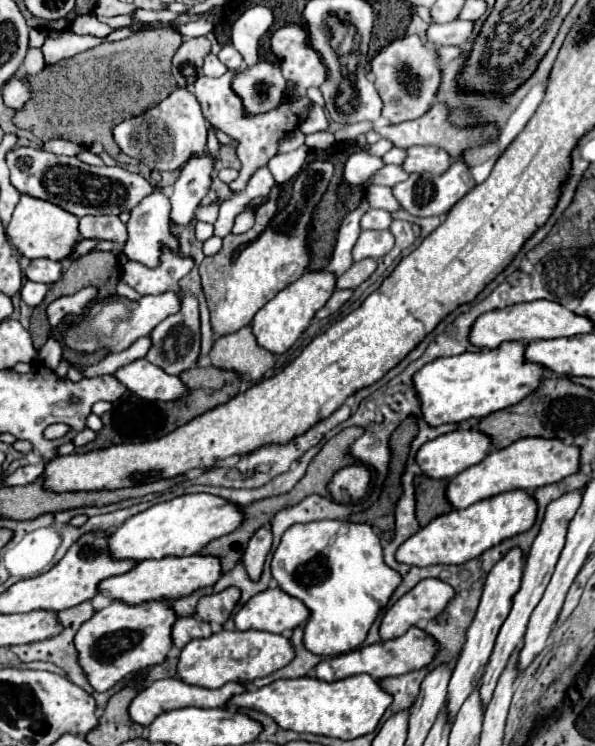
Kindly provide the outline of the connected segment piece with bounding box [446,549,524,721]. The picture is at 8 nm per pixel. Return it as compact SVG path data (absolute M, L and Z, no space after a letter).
M512 549L508 551L488 573L486 583L484 583L484 591L482 591L482 599L478 605L478 611L466 631L466 643L464 649L458 657L458 663L452 671L450 683L448 683L448 695L446 695L446 709L448 709L448 721L454 721L460 705L468 699L468 695L476 689L478 681L480 681L480 673L484 671L484 665L488 663L488 657L492 653L492 645L496 639L496 633L500 629L500 625L504 623L504 617L508 617L508 611L512 607L512 597L516 593L516 589L520 587L520 577L522 577L522 569L524 569L524 557L520 549Z

